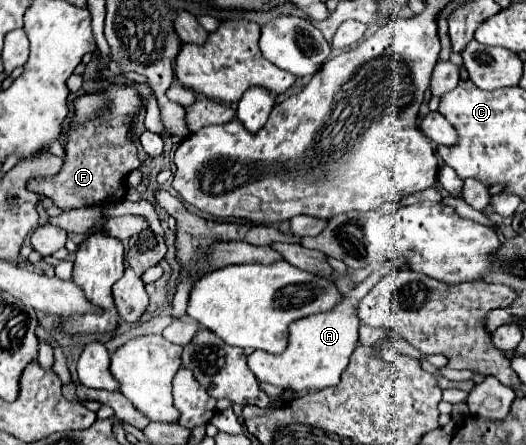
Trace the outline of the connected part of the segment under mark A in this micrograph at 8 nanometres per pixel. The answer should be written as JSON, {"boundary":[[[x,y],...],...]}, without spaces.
{"boundary":[[[398,258],[395,261],[385,263],[383,271],[379,275],[369,275],[363,283],[359,283],[355,289],[347,291],[343,295],[343,301],[335,305],[335,309],[319,315],[311,315],[299,321],[293,321],[289,325],[289,343],[287,349],[281,355],[271,355],[265,351],[255,351],[249,355],[249,369],[255,373],[255,377],[263,383],[277,385],[281,389],[293,389],[293,391],[319,391],[325,387],[335,387],[341,379],[341,373],[345,371],[351,353],[357,347],[359,337],[359,301],[367,295],[367,291],[379,281],[381,275],[389,273],[391,269],[397,269],[405,265],[405,259]]]}

